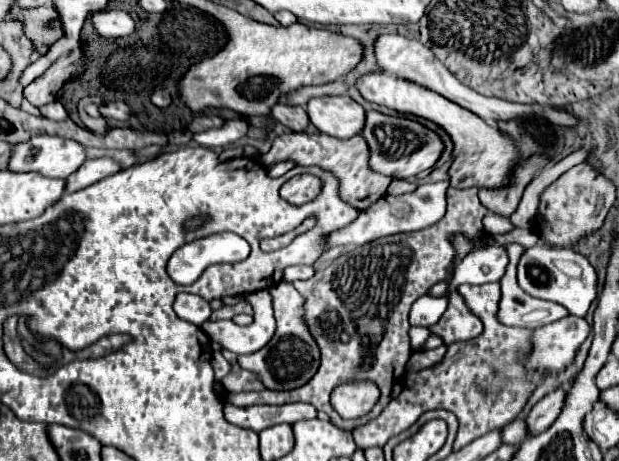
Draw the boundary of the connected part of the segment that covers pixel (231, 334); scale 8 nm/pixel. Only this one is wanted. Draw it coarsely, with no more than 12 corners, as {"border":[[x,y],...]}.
{"border":[[266,290],[246,296],[253,322],[206,321],[203,331],[236,355],[260,351],[276,333]]}

